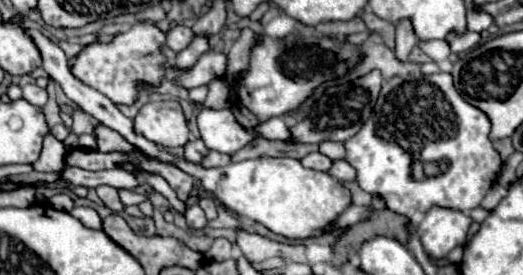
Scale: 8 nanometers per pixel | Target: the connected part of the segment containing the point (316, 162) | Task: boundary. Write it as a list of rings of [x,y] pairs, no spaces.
[[[310,153],[310,155],[306,155],[302,159],[302,165],[310,167],[310,169],[316,169],[316,171],[328,171],[332,161],[326,155],[322,155],[322,153]]]

